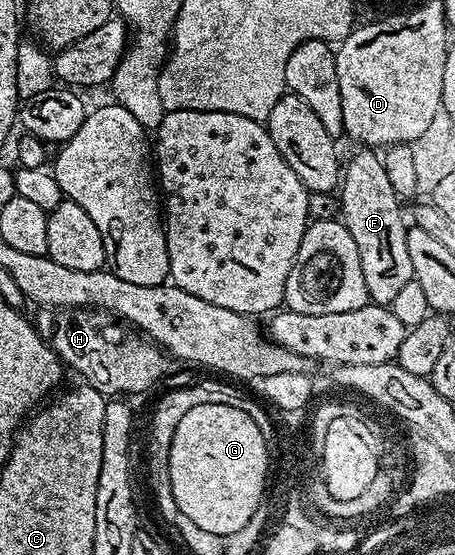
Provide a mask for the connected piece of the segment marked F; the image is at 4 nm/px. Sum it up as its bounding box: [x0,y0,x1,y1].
[339,147,414,306]

